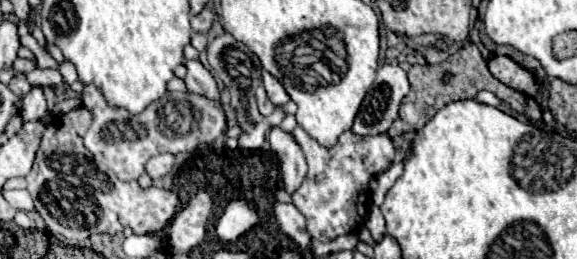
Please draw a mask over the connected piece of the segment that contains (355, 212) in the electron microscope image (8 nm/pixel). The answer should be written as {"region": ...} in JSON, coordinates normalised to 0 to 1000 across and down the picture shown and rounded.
{"region":[[[520,486],[506,502],[506,525],[523,564],[534,625],[534,672],[523,718],[506,749],[506,780],[530,834],[541,919],[555,934],[572,934],[593,903],[620,888],[638,826],[641,695],[652,672],[666,664],[686,602],[676,525],[672,517],[620,525],[600,502],[575,571],[555,564]]]}

